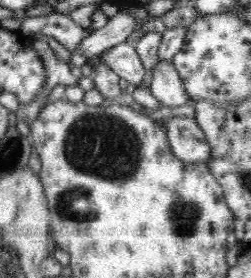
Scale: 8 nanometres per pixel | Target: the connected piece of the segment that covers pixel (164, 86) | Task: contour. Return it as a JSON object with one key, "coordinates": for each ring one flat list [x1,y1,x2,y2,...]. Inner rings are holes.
{"coordinates":[[158,61,153,69,151,91,161,105,176,108,189,102,182,78,173,62]]}

